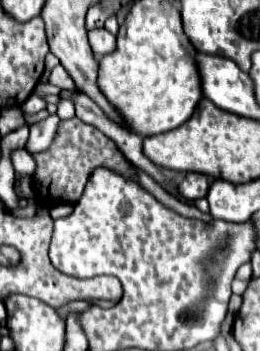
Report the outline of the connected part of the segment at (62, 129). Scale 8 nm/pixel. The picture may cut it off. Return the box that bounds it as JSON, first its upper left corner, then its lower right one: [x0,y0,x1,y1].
[33,118,139,206]

